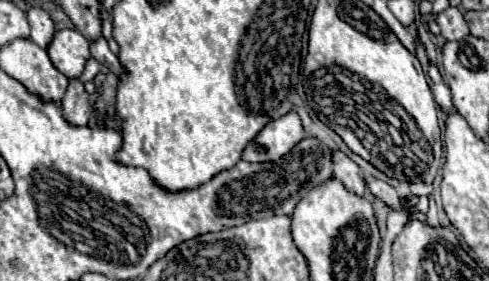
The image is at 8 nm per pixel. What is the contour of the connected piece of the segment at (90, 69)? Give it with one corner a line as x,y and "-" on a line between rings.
90,58
88,64
86,64
84,74
80,76
80,80
82,80
82,82
86,82
86,80
94,80
94,76
96,76
98,72
106,72
106,68
104,68
96,58

